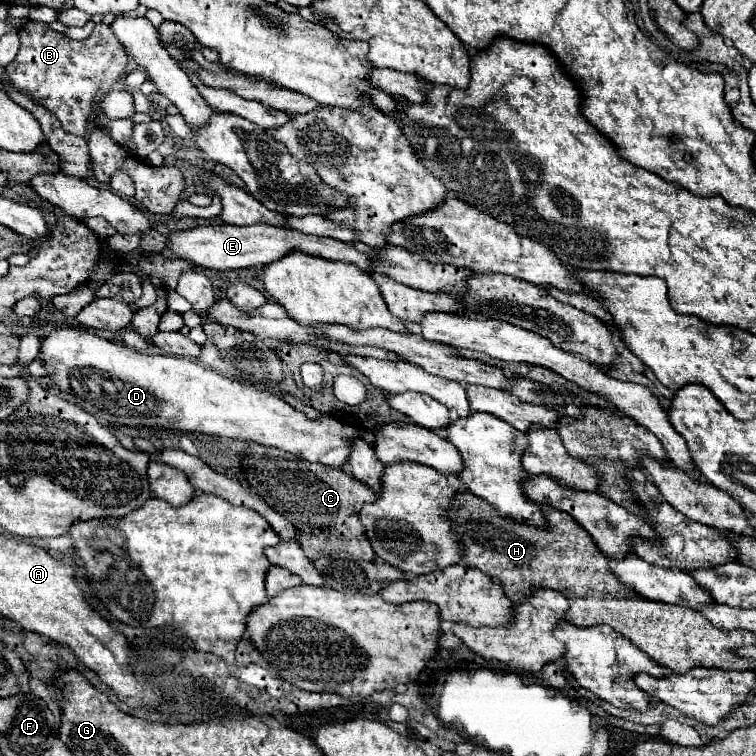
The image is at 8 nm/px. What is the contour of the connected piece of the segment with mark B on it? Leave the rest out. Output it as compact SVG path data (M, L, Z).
M28 20L20 28L20 50L14 62L5 67L12 84L28 92L38 104L50 110L64 126L66 132L84 136L92 122L92 102L102 90L118 82L126 68L128 56L124 46L112 34L108 24L98 24L96 30L82 42L68 38L62 32L48 28L42 22Z

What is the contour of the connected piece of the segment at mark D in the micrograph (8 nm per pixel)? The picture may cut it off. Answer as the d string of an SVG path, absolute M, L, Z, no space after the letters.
M58 328L48 338L42 340L40 358L46 364L48 376L54 384L58 384L68 394L78 394L80 400L92 404L92 414L102 426L164 426L174 430L184 430L188 434L202 436L222 436L222 438L240 438L264 446L274 446L284 452L290 452L302 460L318 462L332 468L344 468L350 446L356 438L360 438L360 430L350 424L338 422L332 416L322 416L310 420L306 414L294 410L282 398L272 392L258 390L240 380L226 378L212 368L200 366L188 358L176 356L150 356L140 354L128 348L126 344L108 342L94 334L88 334L82 328Z

